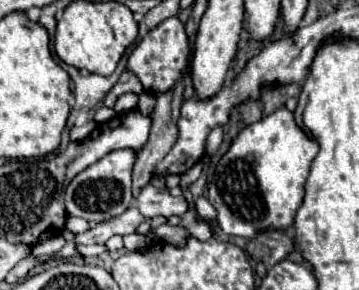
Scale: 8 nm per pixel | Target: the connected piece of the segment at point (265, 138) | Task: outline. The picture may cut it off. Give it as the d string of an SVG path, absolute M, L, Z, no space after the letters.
M286 106L240 130L208 184L208 200L218 212L220 228L246 240L256 238L264 230L290 228L304 198L304 180L316 152L316 140L296 124L294 114Z

